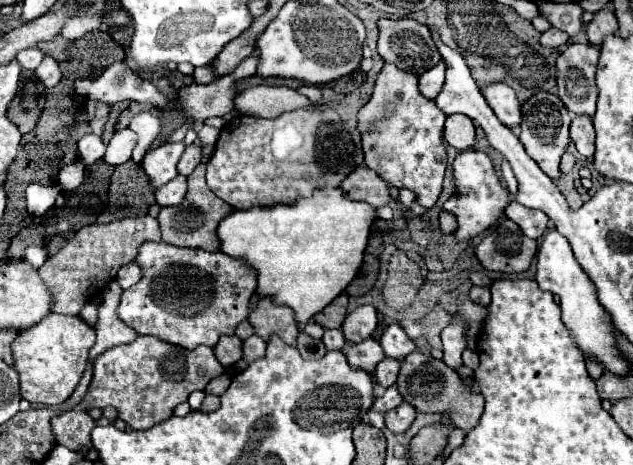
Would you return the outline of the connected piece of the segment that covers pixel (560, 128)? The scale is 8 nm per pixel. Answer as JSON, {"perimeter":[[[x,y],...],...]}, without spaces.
{"perimeter":[[[536,92],[534,96],[530,96],[530,100],[526,100],[522,104],[522,132],[520,132],[520,142],[524,144],[526,152],[530,154],[530,158],[534,158],[538,162],[538,166],[550,176],[550,178],[560,178],[560,158],[570,142],[568,136],[568,126],[570,126],[572,114],[566,110],[564,102],[552,94],[552,92]]]}

